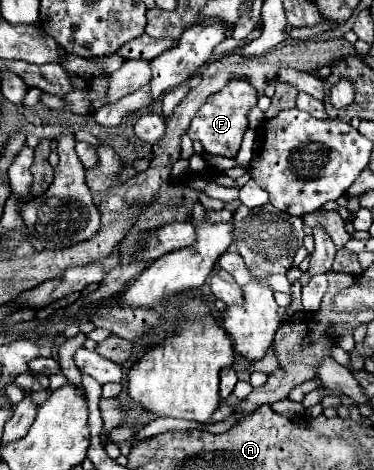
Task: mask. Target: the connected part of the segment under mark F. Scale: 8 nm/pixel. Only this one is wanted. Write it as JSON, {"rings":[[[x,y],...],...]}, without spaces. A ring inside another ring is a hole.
{"rings":[[[231,78],[231,82],[223,90],[207,98],[199,114],[191,120],[191,126],[187,128],[187,136],[191,140],[201,142],[207,154],[235,158],[239,152],[243,134],[249,128],[247,114],[255,104],[257,104],[257,90],[251,86],[251,82],[247,82],[247,78]]]}

